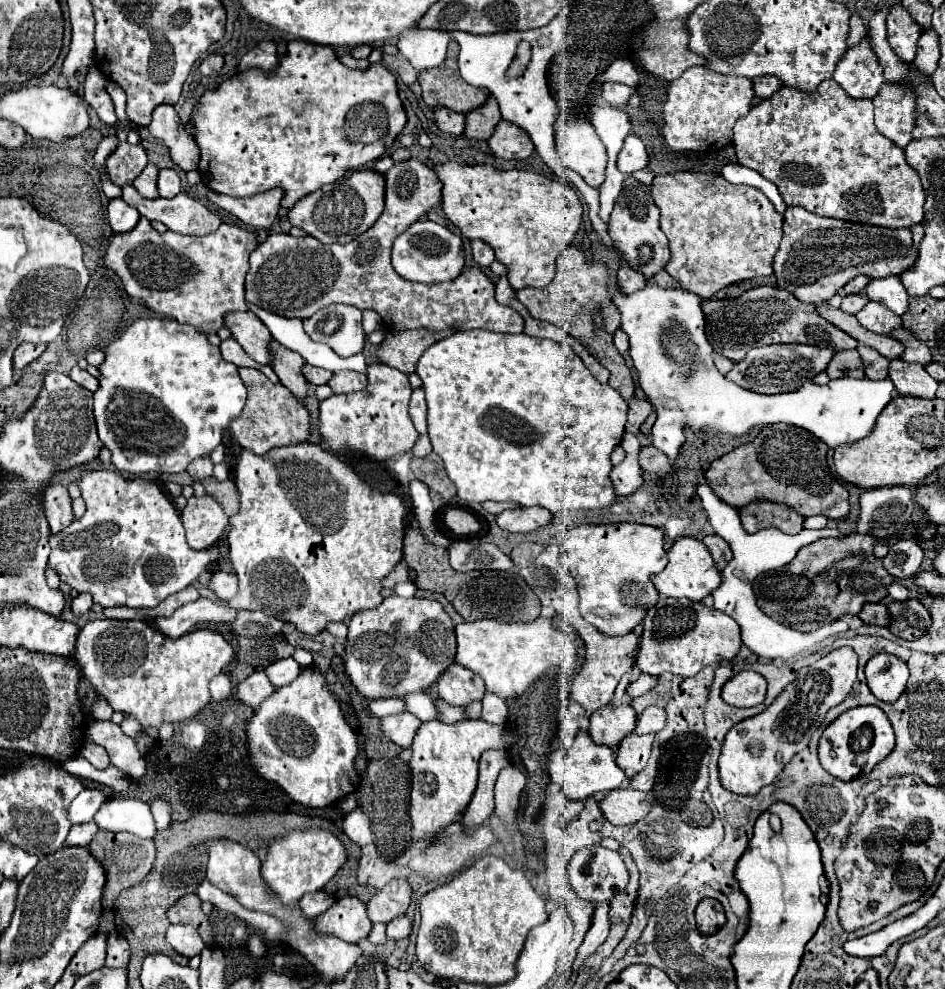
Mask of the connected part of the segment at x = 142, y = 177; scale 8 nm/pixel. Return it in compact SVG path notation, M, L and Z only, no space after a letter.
M147 164L145 170L133 180L133 186L139 190L139 194L143 198L149 198L149 200L155 200L159 198L157 194L157 168L153 164Z

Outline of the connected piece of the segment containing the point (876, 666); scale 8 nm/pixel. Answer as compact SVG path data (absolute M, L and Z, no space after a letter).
M875 654L867 666L865 676L869 690L883 702L897 702L905 692L909 668L893 654Z

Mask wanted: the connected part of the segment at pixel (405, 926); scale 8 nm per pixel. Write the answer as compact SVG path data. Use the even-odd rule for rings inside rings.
M403 914L403 916L397 916L393 918L391 922L385 924L387 926L387 938L407 938L411 934L411 920Z

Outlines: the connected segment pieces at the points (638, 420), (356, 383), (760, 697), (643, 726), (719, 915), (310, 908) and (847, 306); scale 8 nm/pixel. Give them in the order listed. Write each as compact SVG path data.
M633 398L629 402L629 412L627 412L627 432L639 434L639 426L645 422L645 418L653 412L651 402L641 400L641 398Z
M343 370L333 374L333 378L329 380L329 388L335 394L347 394L347 392L357 392L363 390L367 386L367 376L359 374L359 372L351 372L351 370Z
M743 670L723 684L721 698L731 706L749 708L765 700L765 688L767 688L767 682L761 674Z
M649 706L643 710L643 714L637 718L635 734L649 734L649 732L659 732L665 726L665 710L657 706Z
M713 898L701 900L695 910L695 920L697 920L697 930L701 934L715 934L725 924L725 912L721 902Z
M319 890L319 892L315 892L315 894L307 894L307 896L303 896L303 898L299 900L299 906L303 908L305 916L311 918L311 920L313 920L315 916L321 916L331 904L333 904L333 898L331 898L327 892L323 892L323 890Z
M849 294L849 296L843 296L841 310L847 314L857 314L867 302L869 302L869 298L865 294Z

